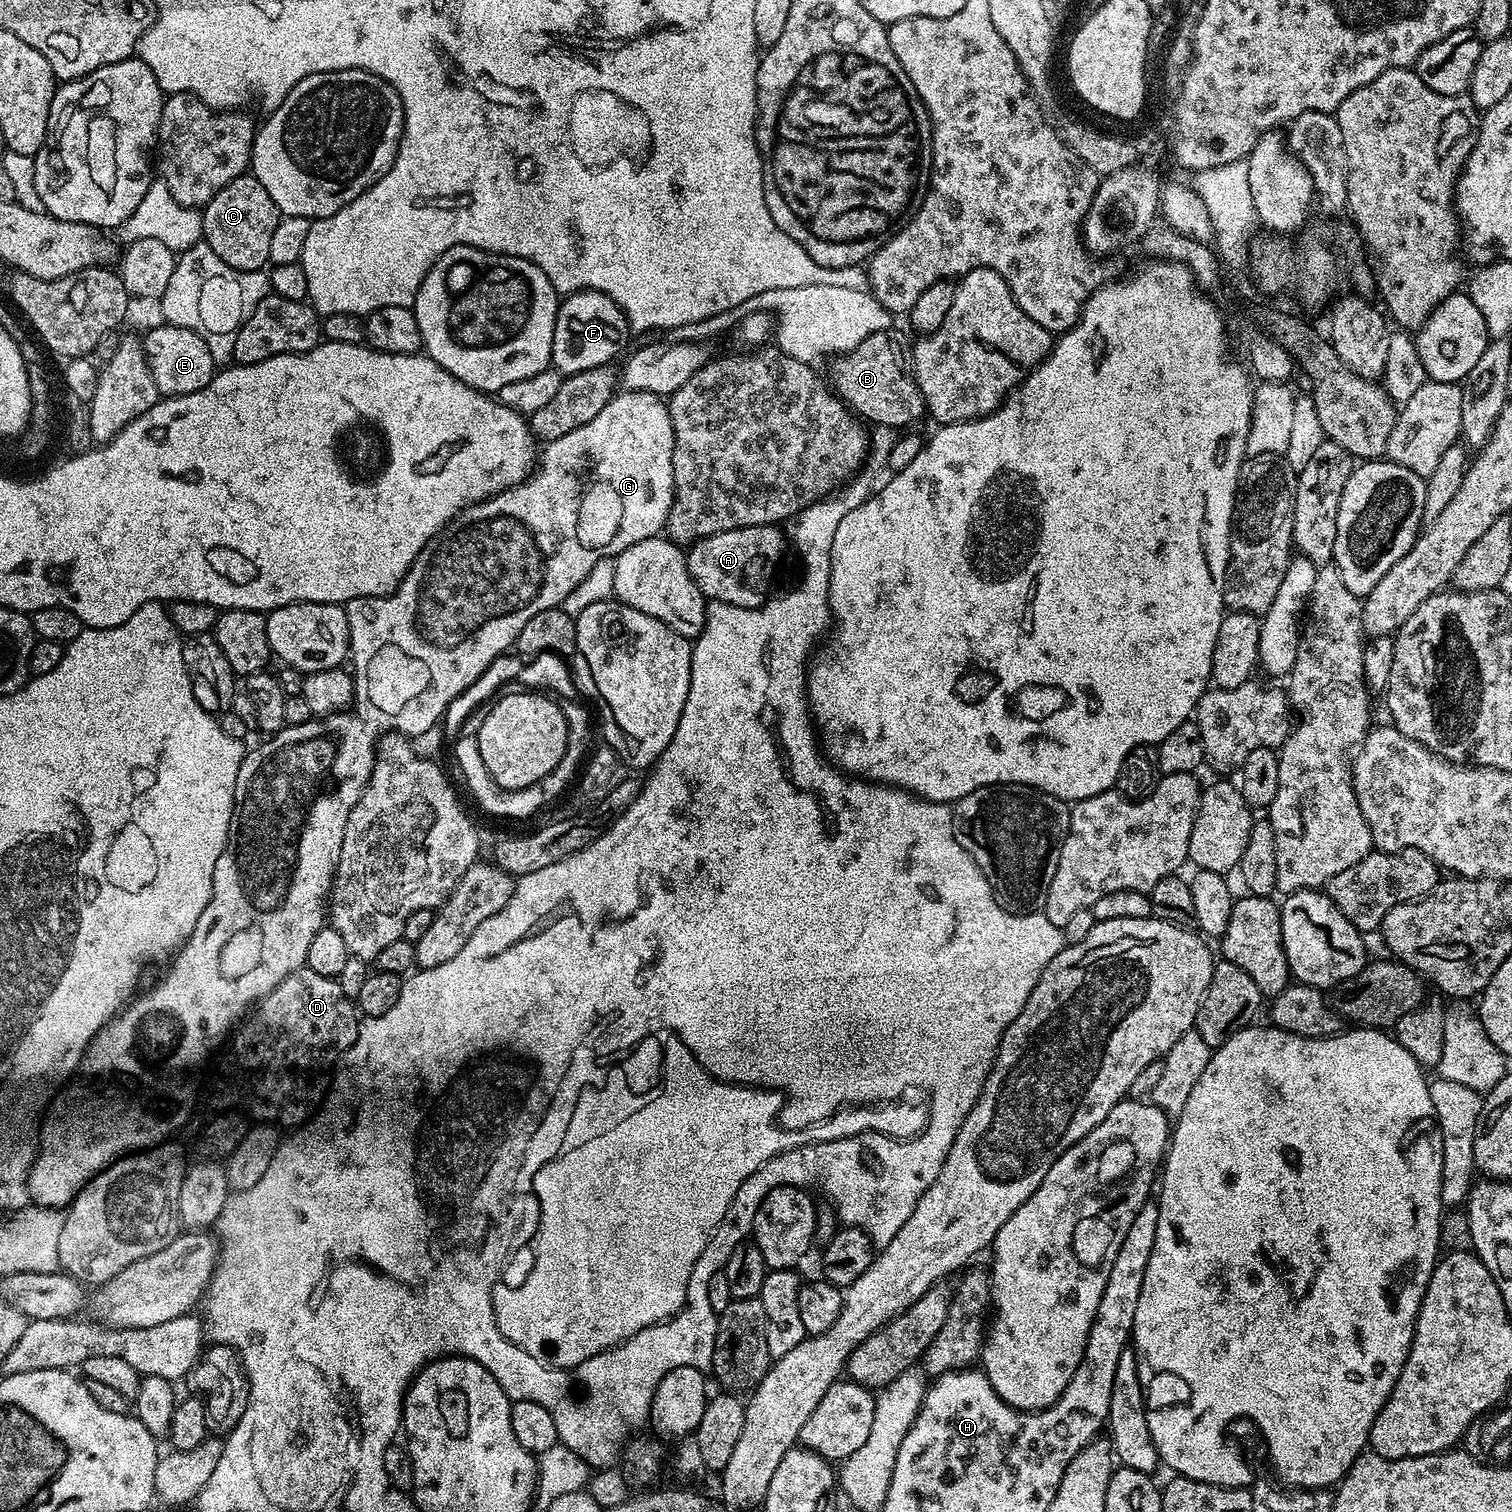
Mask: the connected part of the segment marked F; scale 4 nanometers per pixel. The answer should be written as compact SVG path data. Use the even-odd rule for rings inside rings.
M581 290L565 295L556 310L551 367L561 377L566 377L609 364L617 359L615 356L620 351L625 351L624 339L627 336L630 336L628 320L606 294Z

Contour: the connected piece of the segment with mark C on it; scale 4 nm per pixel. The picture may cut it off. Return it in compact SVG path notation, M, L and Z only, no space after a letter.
M245 174L222 186L222 190L218 190L218 194L204 205L202 215L203 243L208 244L226 266L234 266L234 270L243 272L258 272L269 263L270 242L281 215L274 206L274 198L266 194L266 186L262 186L256 176Z

